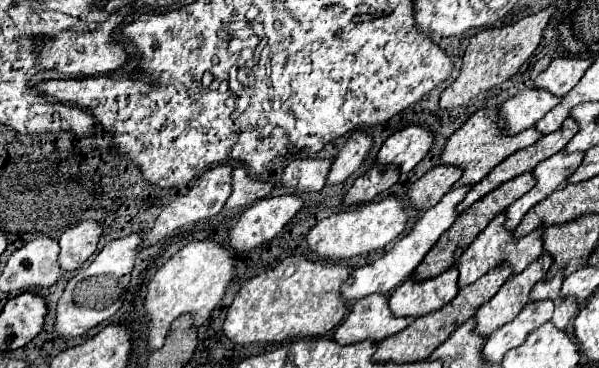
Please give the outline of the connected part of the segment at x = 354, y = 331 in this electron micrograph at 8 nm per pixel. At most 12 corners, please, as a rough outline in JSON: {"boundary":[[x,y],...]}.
{"boundary":[[385,295],[351,305],[335,327],[339,345],[379,343],[411,319],[391,315]]}

